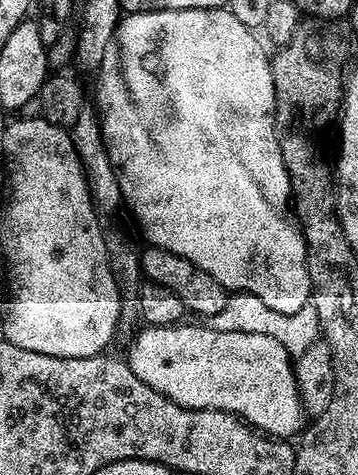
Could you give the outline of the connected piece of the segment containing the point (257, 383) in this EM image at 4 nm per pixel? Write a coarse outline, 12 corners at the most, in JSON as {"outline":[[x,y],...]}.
{"outline":[[146,326],[126,361],[181,408],[278,440],[302,426],[266,334]]}

